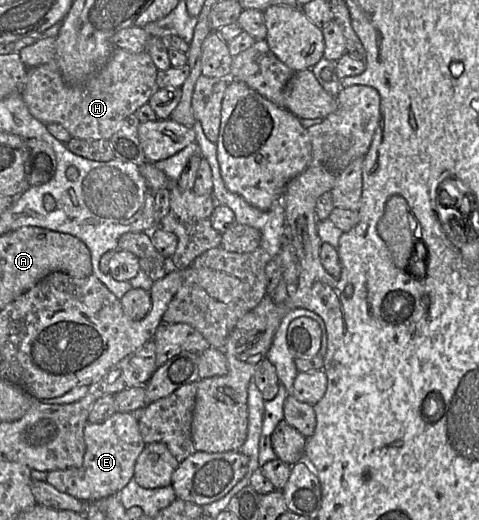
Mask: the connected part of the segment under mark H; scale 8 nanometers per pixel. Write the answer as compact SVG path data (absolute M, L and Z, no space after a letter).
M115 47L105 66L82 86L67 85L55 62L28 68L22 98L31 115L44 124L60 124L78 139L109 140L123 120L142 105L148 104L150 97L159 89L157 73L158 69L147 51L132 53Z

